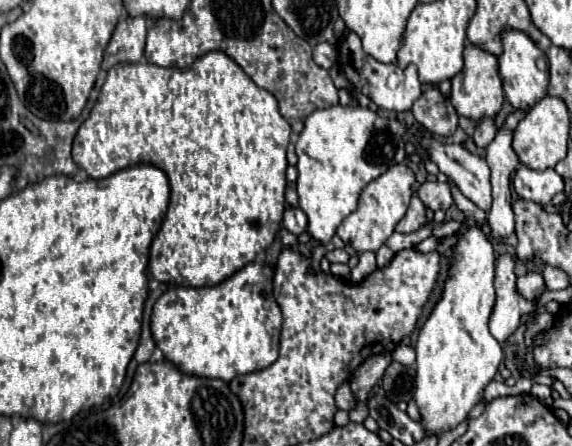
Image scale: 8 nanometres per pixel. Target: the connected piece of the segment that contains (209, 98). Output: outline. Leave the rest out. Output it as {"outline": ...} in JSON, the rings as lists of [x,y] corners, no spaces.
{"outline":[[[209,51],[203,57],[199,57],[189,69],[159,67],[149,61],[121,63],[121,65],[115,65],[113,69],[109,69],[107,79],[99,91],[99,97],[91,109],[89,119],[79,127],[79,131],[75,135],[73,159],[93,179],[109,177],[111,173],[115,173],[123,167],[137,165],[137,163],[151,163],[151,165],[163,169],[169,177],[169,185],[171,185],[171,203],[169,203],[165,221],[151,243],[149,271],[161,283],[171,281],[171,283],[179,283],[179,285],[203,287],[203,285],[217,285],[219,281],[227,279],[231,273],[239,271],[243,265],[255,261],[261,255],[261,251],[265,251],[271,245],[271,241],[275,239],[275,235],[279,233],[281,223],[283,223],[283,209],[285,209],[285,189],[287,189],[285,149],[289,145],[289,137],[291,137],[291,125],[279,113],[279,103],[275,101],[275,97],[271,93],[267,93],[265,89],[259,89],[251,81],[251,77],[247,77],[247,73],[243,73],[243,69],[239,69],[239,65],[231,57],[227,57],[221,51]]]}

